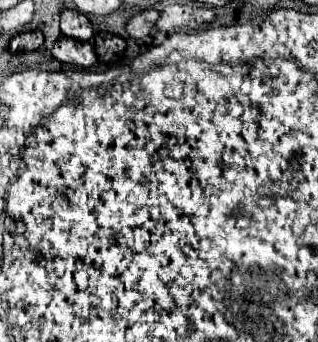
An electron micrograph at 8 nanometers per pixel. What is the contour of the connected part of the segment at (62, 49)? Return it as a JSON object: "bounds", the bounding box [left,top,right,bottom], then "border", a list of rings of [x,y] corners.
{"bounds":[53,37,97,67],"border":[[[61,37],[53,47],[53,57],[63,63],[79,65],[79,67],[93,67],[97,63],[97,53],[91,41],[79,41],[71,37]]]}

